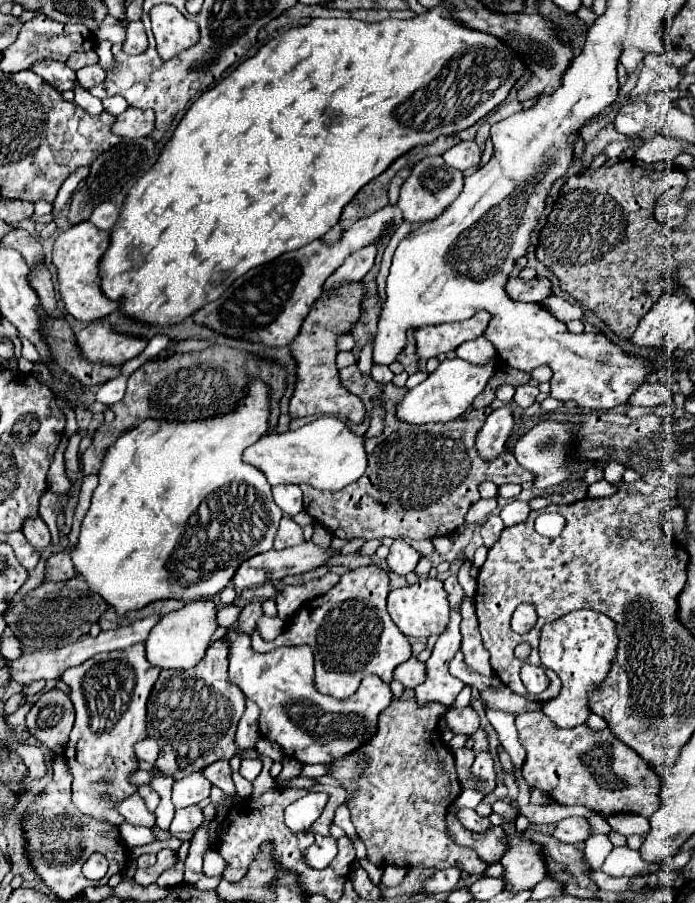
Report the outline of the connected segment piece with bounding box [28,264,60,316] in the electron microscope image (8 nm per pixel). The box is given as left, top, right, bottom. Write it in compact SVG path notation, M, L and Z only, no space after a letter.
M40 264L40 266L32 268L28 274L28 282L30 282L30 288L38 294L38 300L46 308L46 312L60 316L60 312L56 310L56 292L54 292L52 274L50 274L48 266Z

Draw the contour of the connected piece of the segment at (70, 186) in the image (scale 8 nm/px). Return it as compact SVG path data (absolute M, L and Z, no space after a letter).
M80 167L65 180L53 203L55 212L60 212L69 203L78 184L88 176L88 173L89 167Z

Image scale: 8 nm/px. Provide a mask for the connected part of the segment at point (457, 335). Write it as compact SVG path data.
M478 312L464 322L450 322L438 326L424 326L416 330L416 344L420 358L432 358L438 354L446 354L456 350L462 342L474 340L484 334L490 322L488 312Z

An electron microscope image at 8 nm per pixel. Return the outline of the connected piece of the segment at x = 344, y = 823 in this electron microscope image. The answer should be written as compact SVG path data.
M345 804L338 806L333 822L345 831L346 836L350 838L350 842L354 842L354 840L358 838L358 836L356 836L356 830L351 822L350 811Z

